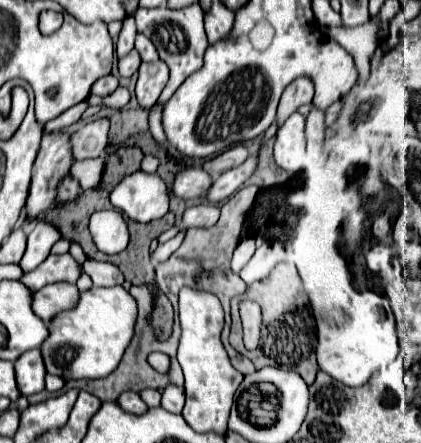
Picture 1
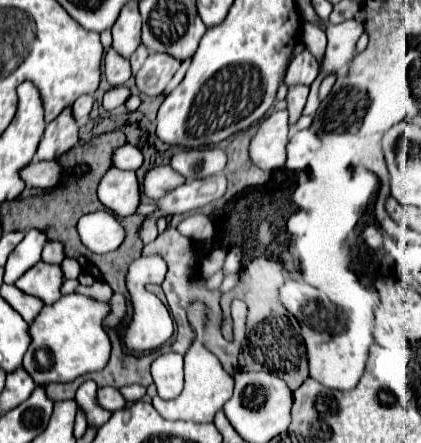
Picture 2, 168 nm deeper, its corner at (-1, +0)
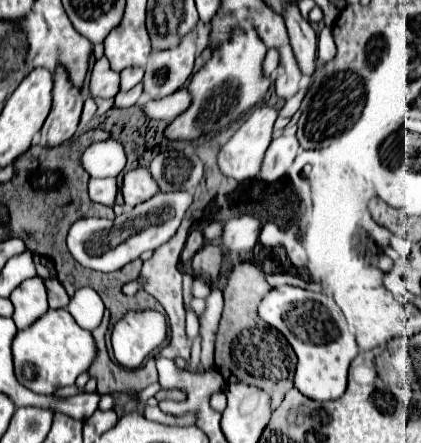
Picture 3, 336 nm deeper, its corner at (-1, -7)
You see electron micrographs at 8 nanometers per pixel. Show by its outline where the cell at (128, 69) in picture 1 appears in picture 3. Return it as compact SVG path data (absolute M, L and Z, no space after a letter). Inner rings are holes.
M100 57L90 73L90 95L112 99L118 93L118 73L110 69L108 59Z

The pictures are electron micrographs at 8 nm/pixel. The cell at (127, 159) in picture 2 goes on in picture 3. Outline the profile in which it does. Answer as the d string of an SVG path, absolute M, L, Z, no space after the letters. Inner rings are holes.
M116 139L90 143L80 153L80 165L90 177L118 177L126 165L126 153Z

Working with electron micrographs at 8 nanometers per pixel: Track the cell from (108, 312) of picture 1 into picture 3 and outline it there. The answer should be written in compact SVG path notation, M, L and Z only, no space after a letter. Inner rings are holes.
M48 309L28 329L18 331L12 341L12 361L18 383L44 395L52 395L60 387L74 385L76 377L90 367L94 355L96 345L92 333L82 329L66 309Z

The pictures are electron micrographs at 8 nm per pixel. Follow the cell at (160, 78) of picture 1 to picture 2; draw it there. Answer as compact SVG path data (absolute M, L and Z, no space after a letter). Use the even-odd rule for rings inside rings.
M150 54L136 74L136 86L142 94L158 96L164 92L178 68L180 60L174 60L166 54Z

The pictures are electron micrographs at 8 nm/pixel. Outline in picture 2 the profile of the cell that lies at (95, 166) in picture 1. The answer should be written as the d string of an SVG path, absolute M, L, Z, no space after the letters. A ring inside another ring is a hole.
M32 162L22 170L30 188L56 188L62 182L62 166L58 162Z

